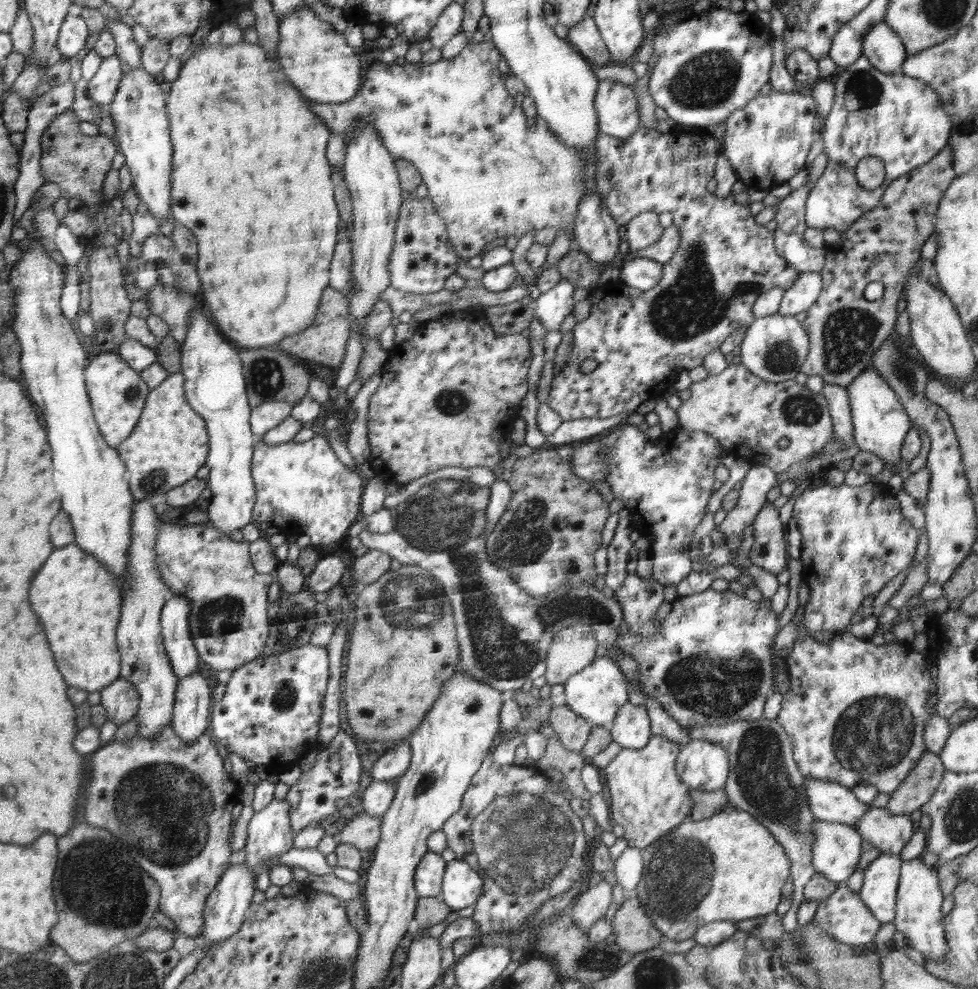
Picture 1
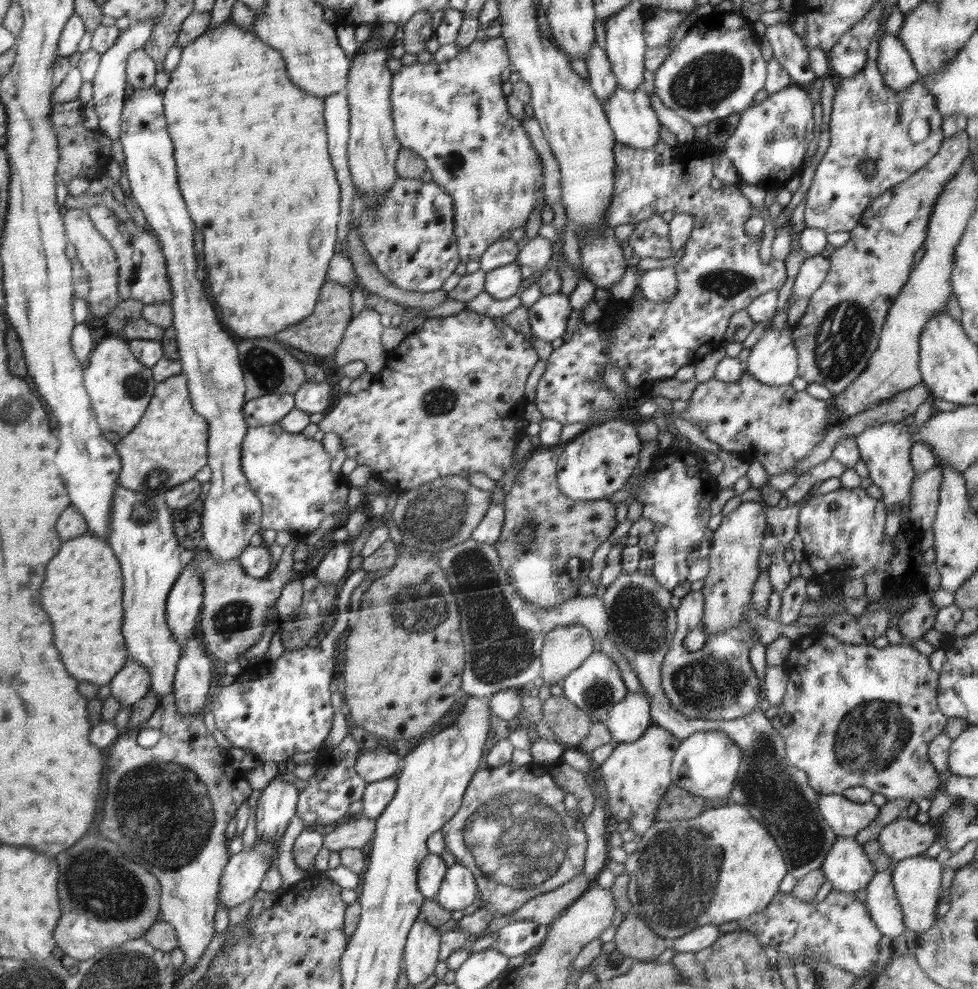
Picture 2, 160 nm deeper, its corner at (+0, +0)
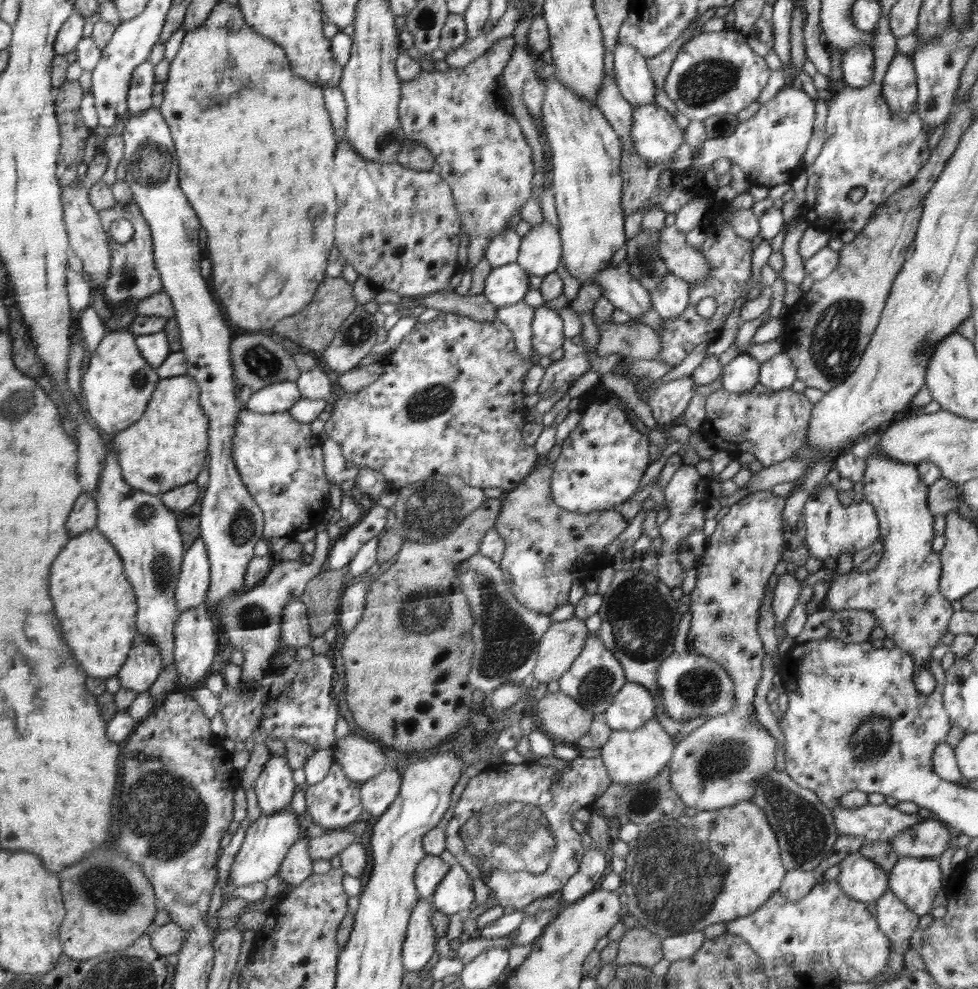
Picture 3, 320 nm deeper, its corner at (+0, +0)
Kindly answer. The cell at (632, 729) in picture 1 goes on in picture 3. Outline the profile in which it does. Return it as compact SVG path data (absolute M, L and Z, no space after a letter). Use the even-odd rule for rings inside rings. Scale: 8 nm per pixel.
M628 682L603 716L612 731L634 731L653 719L654 708L652 693L640 683Z

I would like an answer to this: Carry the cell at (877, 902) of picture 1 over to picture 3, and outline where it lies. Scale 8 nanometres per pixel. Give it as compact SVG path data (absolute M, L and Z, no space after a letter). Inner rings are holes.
M890 889L876 900L876 920L888 937L890 949L898 954L910 950L910 937L918 927L919 916L914 914Z

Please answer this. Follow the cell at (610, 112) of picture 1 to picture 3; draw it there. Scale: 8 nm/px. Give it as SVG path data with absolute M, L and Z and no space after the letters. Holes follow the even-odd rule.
M633 105L632 148L642 159L658 164L662 169L670 169L674 152L682 144L682 132L674 117L658 106Z

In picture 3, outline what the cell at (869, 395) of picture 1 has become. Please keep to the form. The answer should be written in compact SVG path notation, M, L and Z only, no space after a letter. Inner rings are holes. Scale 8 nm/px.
M874 450L867 455L867 467L863 474L864 499L874 506L880 532L877 540L881 540L883 551L878 566L874 570L861 572L852 570L846 575L838 574L830 582L830 590L826 596L825 604L819 610L864 610L876 617L876 628L881 628L886 637L892 639L898 649L908 653L914 663L913 683L918 692L930 694L936 686L933 674L927 669L931 660L930 655L934 648L941 644L942 637L949 632L948 623L954 611L951 603L940 595L940 578L942 574L941 558L939 553L932 550L934 540L934 515L929 511L927 501L928 485L919 477L917 465L899 460L890 460Z

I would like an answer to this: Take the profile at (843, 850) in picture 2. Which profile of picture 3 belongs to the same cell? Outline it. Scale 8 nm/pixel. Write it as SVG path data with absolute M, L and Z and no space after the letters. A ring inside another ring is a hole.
M858 851L846 856L838 865L840 873L836 882L846 895L858 902L874 902L889 889L888 873Z

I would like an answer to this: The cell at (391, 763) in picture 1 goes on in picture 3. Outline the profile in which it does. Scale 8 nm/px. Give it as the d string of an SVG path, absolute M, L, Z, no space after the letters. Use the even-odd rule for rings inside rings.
M344 735L333 748L333 758L344 774L354 781L367 781L389 766L378 743L358 735Z

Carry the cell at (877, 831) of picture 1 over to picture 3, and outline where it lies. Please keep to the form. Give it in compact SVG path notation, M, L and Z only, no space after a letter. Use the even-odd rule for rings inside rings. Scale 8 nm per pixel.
M930 817L893 836L889 843L899 858L938 859L952 846L950 840L953 834L947 825L936 820L935 817Z

